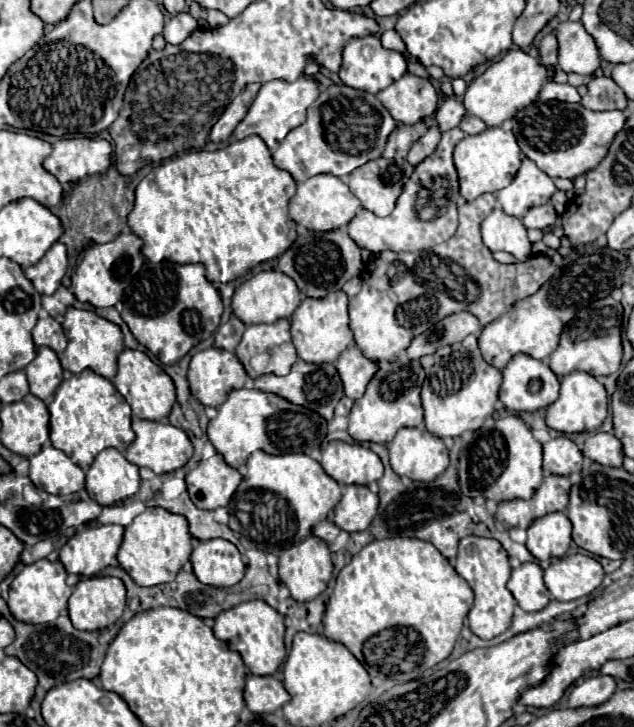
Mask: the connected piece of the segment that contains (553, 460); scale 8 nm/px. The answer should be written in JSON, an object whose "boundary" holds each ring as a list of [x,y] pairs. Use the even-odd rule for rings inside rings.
{"boundary":[[[558,436],[544,444],[544,470],[550,474],[570,476],[582,470],[582,452],[566,436]]]}

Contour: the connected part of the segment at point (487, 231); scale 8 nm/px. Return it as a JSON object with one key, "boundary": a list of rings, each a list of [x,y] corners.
{"boundary":[[[496,206],[492,214],[482,222],[482,238],[492,252],[510,252],[520,262],[524,262],[530,256],[532,244],[526,236],[522,220],[508,216],[500,206]]]}

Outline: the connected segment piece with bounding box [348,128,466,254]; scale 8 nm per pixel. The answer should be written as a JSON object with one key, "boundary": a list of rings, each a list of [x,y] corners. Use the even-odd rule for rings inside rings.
{"boundary":[[[452,128],[442,134],[436,150],[424,158],[412,172],[410,180],[404,184],[402,194],[396,200],[396,208],[390,216],[380,218],[372,214],[370,210],[360,208],[358,214],[348,224],[348,234],[360,248],[378,254],[382,250],[392,252],[418,252],[424,248],[432,248],[440,242],[446,242],[454,236],[458,228],[458,212],[456,202],[460,198],[458,192],[458,174],[452,162],[452,150],[454,146],[464,138],[466,134],[460,132],[460,128]]]}

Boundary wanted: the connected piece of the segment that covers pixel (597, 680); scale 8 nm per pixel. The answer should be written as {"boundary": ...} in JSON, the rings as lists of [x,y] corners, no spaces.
{"boundary":[[[590,676],[576,684],[570,692],[568,706],[570,708],[580,708],[580,706],[598,706],[606,702],[616,690],[616,680],[612,676]]]}

